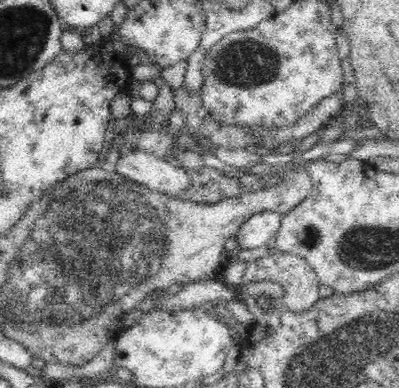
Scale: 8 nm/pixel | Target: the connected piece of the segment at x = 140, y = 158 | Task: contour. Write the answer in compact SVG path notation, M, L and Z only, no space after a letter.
M143 150L123 154L117 162L116 171L151 191L165 193L173 199L185 192L192 181L185 168L173 166L155 153Z

